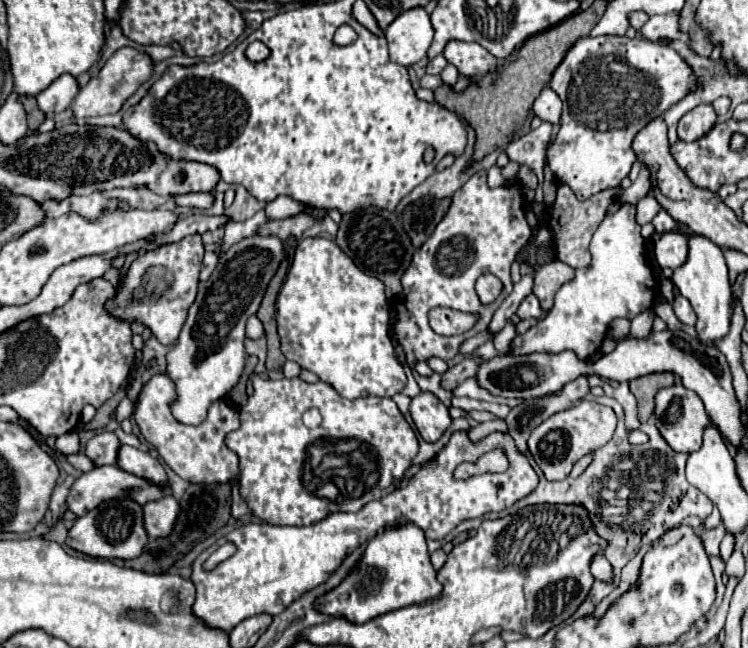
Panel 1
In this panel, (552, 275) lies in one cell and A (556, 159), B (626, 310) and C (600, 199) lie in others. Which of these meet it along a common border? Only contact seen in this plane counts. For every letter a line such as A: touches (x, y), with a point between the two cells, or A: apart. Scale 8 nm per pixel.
A: apart
B: touches (559, 288)
C: touches (565, 263)

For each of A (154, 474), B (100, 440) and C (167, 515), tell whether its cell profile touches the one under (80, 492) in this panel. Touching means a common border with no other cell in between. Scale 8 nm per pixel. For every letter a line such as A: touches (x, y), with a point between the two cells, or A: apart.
A: touches (140, 476)
B: touches (104, 465)
C: touches (155, 500)

